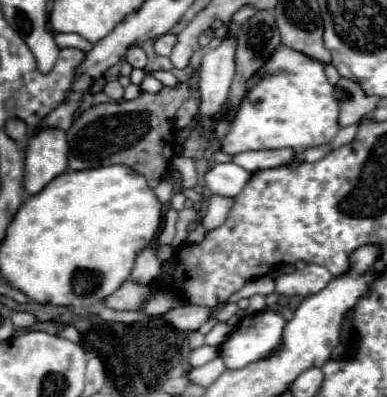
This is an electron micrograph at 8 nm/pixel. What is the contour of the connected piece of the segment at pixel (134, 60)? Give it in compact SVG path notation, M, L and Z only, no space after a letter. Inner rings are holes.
M131 47L129 51L127 51L127 55L125 55L125 61L131 65L131 67L145 67L147 65L147 55L145 55L145 51L141 49L141 47Z

